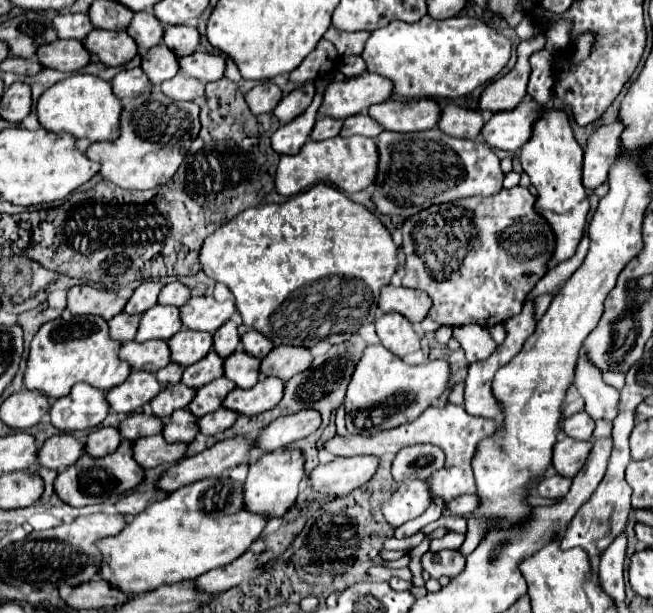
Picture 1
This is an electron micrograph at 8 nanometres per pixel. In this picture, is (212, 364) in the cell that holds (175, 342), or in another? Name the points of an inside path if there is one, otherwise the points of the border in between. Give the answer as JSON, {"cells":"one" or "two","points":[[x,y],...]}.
{"cells":"two","points":[[184,368],[204,359],[205,355],[208,355],[209,351],[213,348]]}

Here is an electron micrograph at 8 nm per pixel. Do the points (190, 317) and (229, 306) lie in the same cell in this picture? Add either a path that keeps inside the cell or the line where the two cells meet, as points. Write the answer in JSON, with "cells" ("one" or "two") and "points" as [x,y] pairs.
{"cells":"one","points":[[194,322]]}

